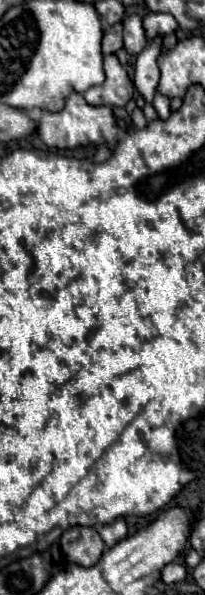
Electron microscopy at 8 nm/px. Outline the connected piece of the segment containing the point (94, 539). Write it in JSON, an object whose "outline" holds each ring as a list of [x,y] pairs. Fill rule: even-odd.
{"outline":[[[82,525],[66,529],[60,537],[60,547],[68,561],[78,563],[82,567],[94,565],[106,549],[98,531],[94,527],[82,527]]]}

